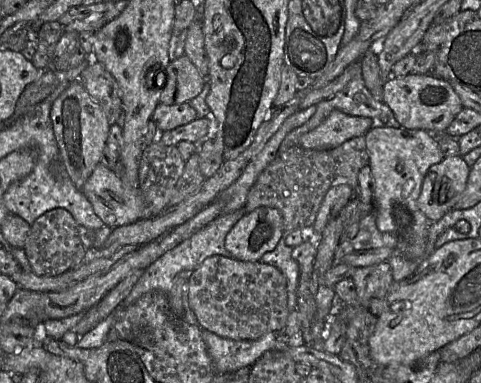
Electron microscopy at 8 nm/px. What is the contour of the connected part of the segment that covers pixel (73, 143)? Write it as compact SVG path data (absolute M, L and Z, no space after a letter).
M76 80L71 82L53 102L50 119L59 150L59 162L61 161L75 187L81 190L100 162L103 149L107 143L110 129L107 117L83 84Z

